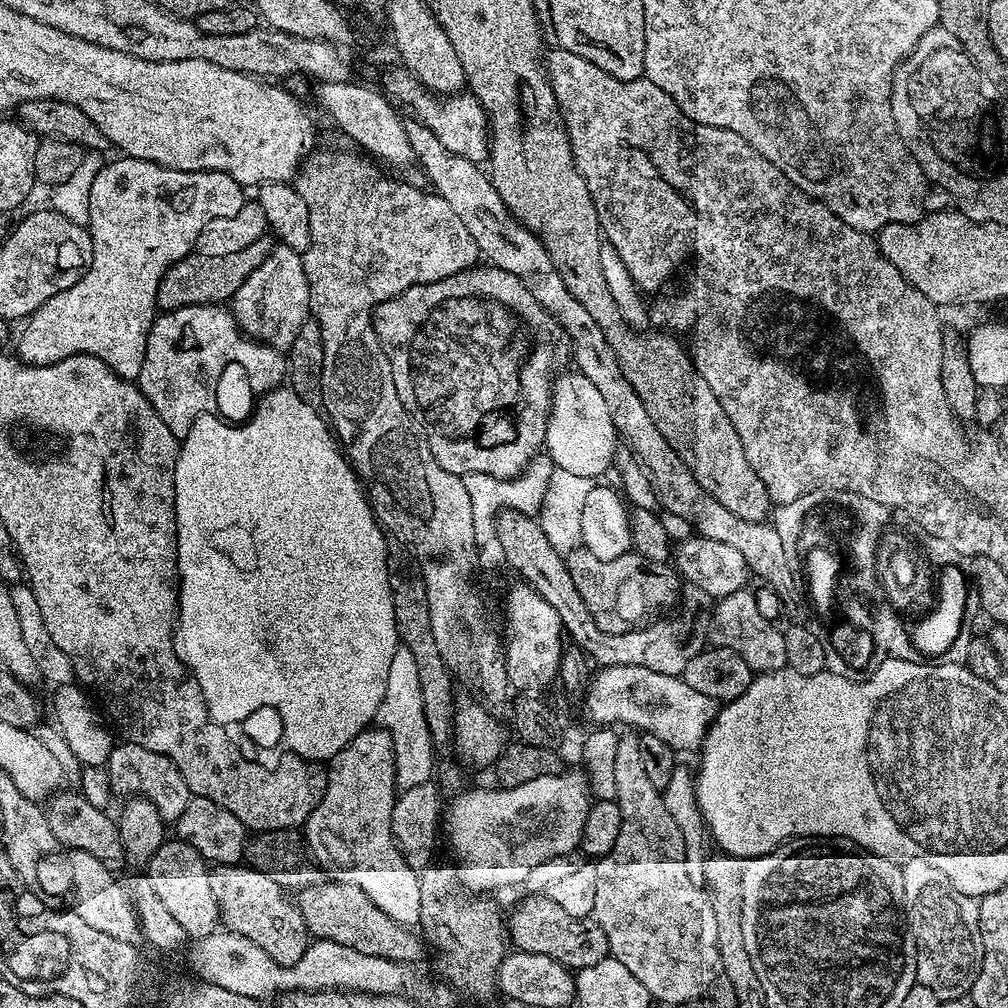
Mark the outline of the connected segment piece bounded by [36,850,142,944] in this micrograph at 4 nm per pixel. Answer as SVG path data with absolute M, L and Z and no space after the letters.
M60 850L49 854L40 861L36 884L60 896L68 891L72 899L71 911L82 918L82 922L101 934L110 934L110 938L118 938L118 942L136 944L141 939L140 923L130 903L130 893L123 883L116 881L113 869L104 864L94 854L86 854L82 850Z

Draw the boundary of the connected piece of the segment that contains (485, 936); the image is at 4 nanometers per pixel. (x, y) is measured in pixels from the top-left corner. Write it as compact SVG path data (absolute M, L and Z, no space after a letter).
M429 866L419 873L422 914L418 928L425 945L437 952L439 979L453 989L461 988L472 996L495 993L496 970L506 955L506 926L492 901L495 899L469 894L460 887L460 879L451 867L436 867Z

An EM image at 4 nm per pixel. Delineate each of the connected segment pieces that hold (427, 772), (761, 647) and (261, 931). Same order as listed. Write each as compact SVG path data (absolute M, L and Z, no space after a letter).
M403 646L394 650L394 658L390 662L390 678L386 678L386 694L382 694L382 702L376 711L375 723L388 733L394 754L396 767L396 787L403 790L410 786L422 786L429 783L432 777L432 743L434 738L428 730L428 720L424 717L424 699L422 698L418 662L414 662L414 654Z
M741 590L726 594L715 601L716 609L712 612L712 625L706 636L715 647L734 650L752 668L753 673L777 672L787 665L786 642L784 632L777 625L766 622L758 611L758 602L751 591Z
M218 864L209 867L208 878L210 894L218 906L220 924L227 931L242 934L242 938L250 938L254 946L264 950L266 954L282 966L290 966L306 954L310 937L306 924L302 922L300 911L291 899L284 897L275 875L259 872L253 868L239 864Z

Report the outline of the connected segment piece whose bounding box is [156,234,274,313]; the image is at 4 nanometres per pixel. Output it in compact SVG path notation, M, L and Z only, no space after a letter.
M266 234L258 238L258 242L250 242L246 250L238 250L238 254L202 254L193 251L183 256L174 266L166 270L162 282L158 282L158 294L156 295L156 307L161 313L173 312L186 306L198 306L199 304L219 305L221 302L231 301L232 295L250 276L258 266L266 260L272 252L274 240L271 235Z

